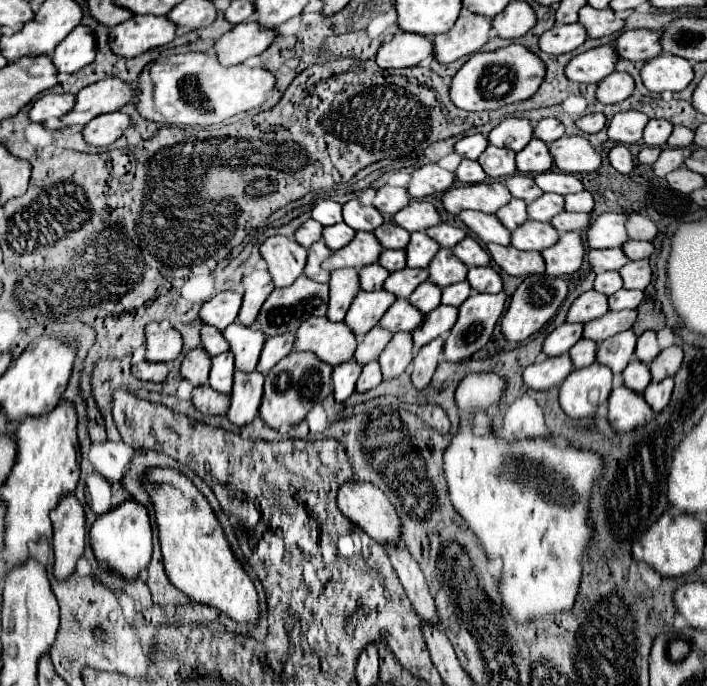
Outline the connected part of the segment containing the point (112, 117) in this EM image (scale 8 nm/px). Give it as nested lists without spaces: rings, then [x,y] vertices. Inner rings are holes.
[[[104,113],[104,115],[98,115],[94,117],[86,127],[84,127],[84,139],[90,143],[90,145],[96,145],[96,147],[108,147],[110,143],[114,143],[118,137],[122,137],[122,133],[132,127],[134,121],[130,115],[126,113]]]

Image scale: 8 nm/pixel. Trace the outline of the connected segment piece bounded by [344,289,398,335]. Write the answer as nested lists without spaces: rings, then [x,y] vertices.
[[[360,291],[356,299],[352,301],[344,323],[356,333],[364,335],[368,333],[388,311],[388,307],[396,301],[396,295],[390,295],[390,291]]]

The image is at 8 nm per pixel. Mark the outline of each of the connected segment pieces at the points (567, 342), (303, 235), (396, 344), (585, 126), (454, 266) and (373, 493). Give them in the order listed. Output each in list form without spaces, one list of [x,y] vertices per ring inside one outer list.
[[[562,323],[546,337],[542,351],[550,357],[568,353],[578,343],[580,337],[582,337],[582,323]]]
[[[308,219],[308,221],[296,231],[296,241],[298,241],[300,245],[304,245],[304,247],[310,247],[312,243],[316,243],[316,241],[322,239],[322,229],[324,229],[324,227],[322,227],[318,221]]]
[[[396,333],[378,359],[382,365],[384,379],[400,377],[408,369],[412,359],[414,359],[414,343],[410,339],[410,333]]]
[[[590,113],[590,115],[580,117],[576,123],[584,133],[598,133],[600,129],[604,129],[606,117],[602,113]]]
[[[440,249],[434,261],[428,265],[428,271],[430,271],[430,281],[436,283],[438,287],[464,281],[468,275],[468,267],[462,261],[454,259],[452,249]]]
[[[350,481],[338,489],[338,509],[380,545],[400,537],[400,521],[388,497],[370,481]]]

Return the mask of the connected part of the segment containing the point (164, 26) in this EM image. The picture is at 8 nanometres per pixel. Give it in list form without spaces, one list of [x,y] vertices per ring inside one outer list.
[[[134,15],[110,31],[110,47],[116,55],[136,57],[154,47],[168,45],[176,37],[176,31],[178,29],[166,15]]]

